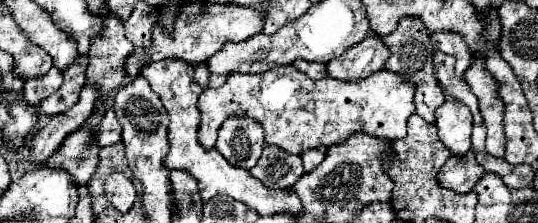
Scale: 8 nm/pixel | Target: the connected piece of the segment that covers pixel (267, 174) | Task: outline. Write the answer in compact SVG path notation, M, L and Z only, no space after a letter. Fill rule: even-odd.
M265 147L259 163L249 171L265 187L289 189L305 173L299 155L287 155L279 147Z

